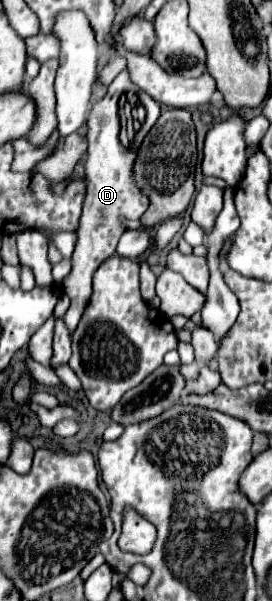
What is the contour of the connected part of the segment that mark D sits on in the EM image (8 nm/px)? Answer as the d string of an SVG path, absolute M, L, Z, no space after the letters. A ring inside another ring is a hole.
M126 68L114 78L114 82L108 88L108 94L100 102L96 102L90 110L88 152L86 152L86 164L84 164L86 198L82 204L80 226L76 230L76 246L72 252L72 270L62 280L64 294L72 302L66 316L64 316L64 322L70 332L76 330L76 326L82 318L82 312L86 310L86 306L90 302L92 276L94 276L96 268L116 252L118 238L126 230L118 218L124 214L126 218L138 220L142 216L142 212L148 208L148 198L142 192L138 192L138 188L134 186L132 164L134 164L134 156L136 156L138 146L142 144L148 130L156 124L158 116L160 116L160 104L152 96L142 92L142 88L138 88L130 80L130 74ZM124 94L126 96L130 94L130 98L136 98L136 126L134 126L134 136L128 138L128 144L124 144L120 140L122 126L120 126L120 116L118 116L118 102L120 102L120 96L124 96Z

